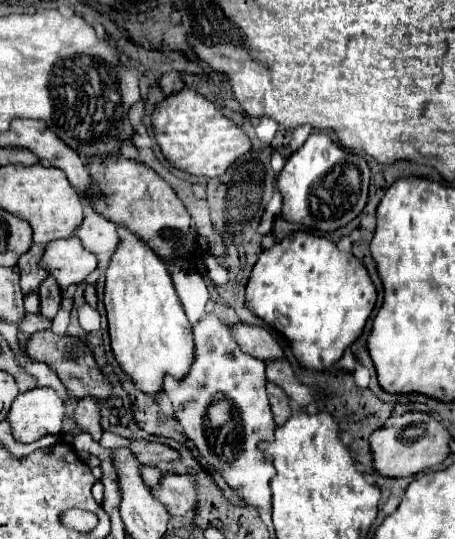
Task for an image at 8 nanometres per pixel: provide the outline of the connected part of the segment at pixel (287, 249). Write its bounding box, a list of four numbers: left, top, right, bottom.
[246,232,376,370]

